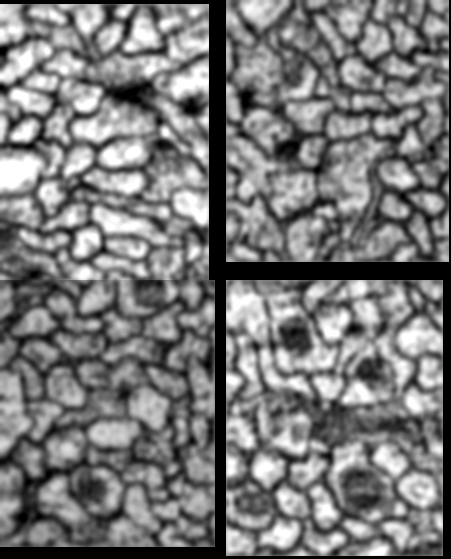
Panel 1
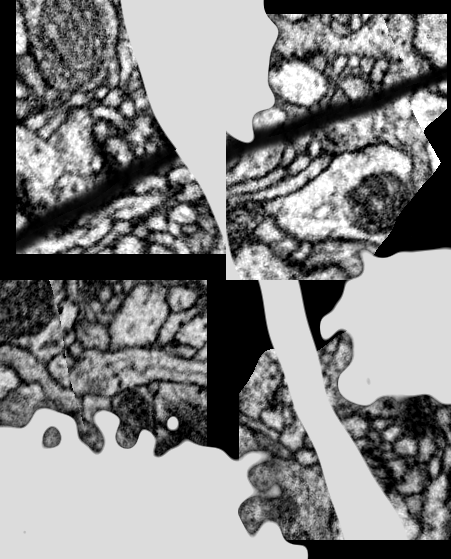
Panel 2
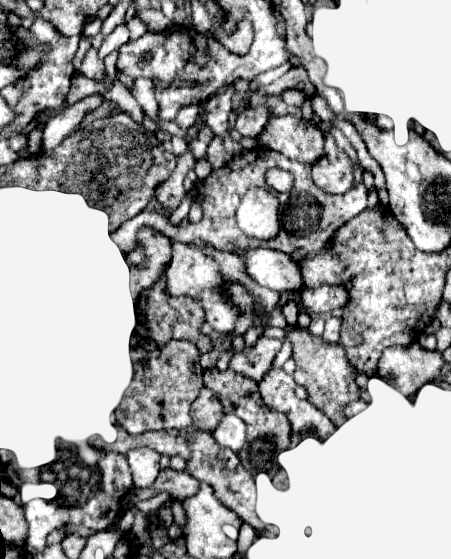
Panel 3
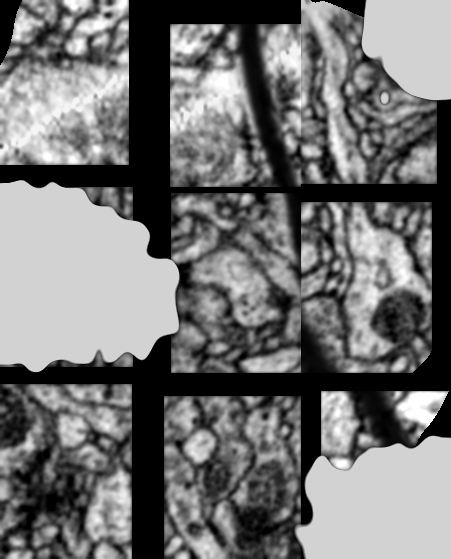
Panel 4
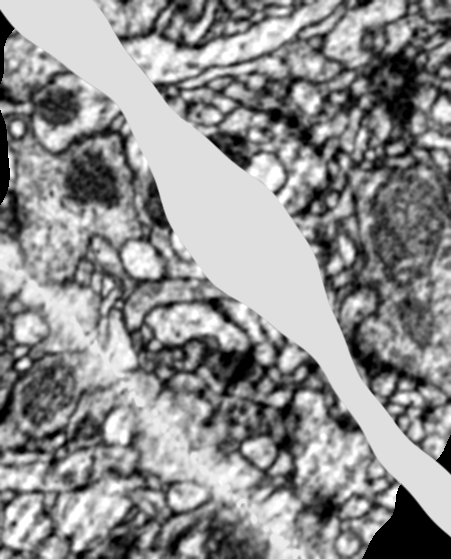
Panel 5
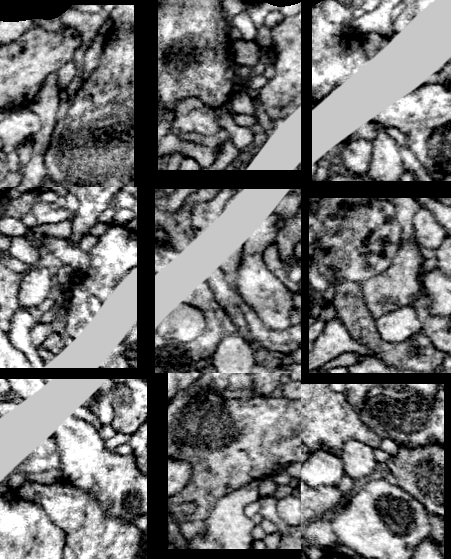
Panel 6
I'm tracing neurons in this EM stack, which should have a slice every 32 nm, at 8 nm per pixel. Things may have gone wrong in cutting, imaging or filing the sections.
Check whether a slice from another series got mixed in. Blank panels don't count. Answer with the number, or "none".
1

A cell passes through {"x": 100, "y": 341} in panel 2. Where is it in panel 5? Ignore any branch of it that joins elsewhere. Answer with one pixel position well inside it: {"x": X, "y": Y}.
{"x": 151, "y": 502}

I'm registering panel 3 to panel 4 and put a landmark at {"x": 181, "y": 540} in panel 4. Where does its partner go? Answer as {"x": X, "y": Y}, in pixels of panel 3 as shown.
{"x": 251, "y": 526}

